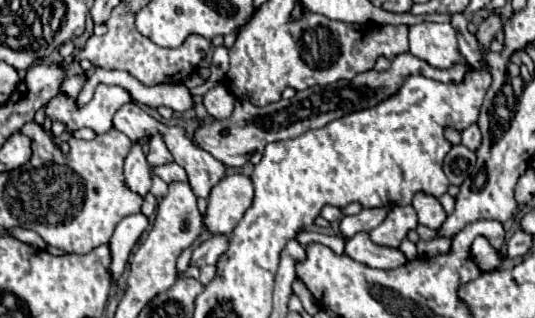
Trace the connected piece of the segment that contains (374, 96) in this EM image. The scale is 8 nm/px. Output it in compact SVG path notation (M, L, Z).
M402 53L392 61L390 69L386 69L382 73L366 71L362 75L356 75L352 81L338 81L338 85L326 85L326 87L310 87L310 89L298 91L292 101L282 99L282 101L270 103L266 107L256 107L250 101L236 101L234 111L228 119L200 125L194 133L194 143L200 149L208 151L214 159L222 161L226 167L242 167L254 151L264 153L268 143L296 139L302 133L306 133L308 129L324 127L326 123L340 119L342 115L348 115L356 109L360 111L360 109L372 107L374 103L380 103L382 99L394 95L394 91L402 85L402 79L406 79L408 75L418 75L418 73L424 77L436 79L436 81L444 81L444 83L462 81L462 77L466 73L466 65L460 63L458 67L452 67L448 71L438 71L422 59L418 59L410 53Z

